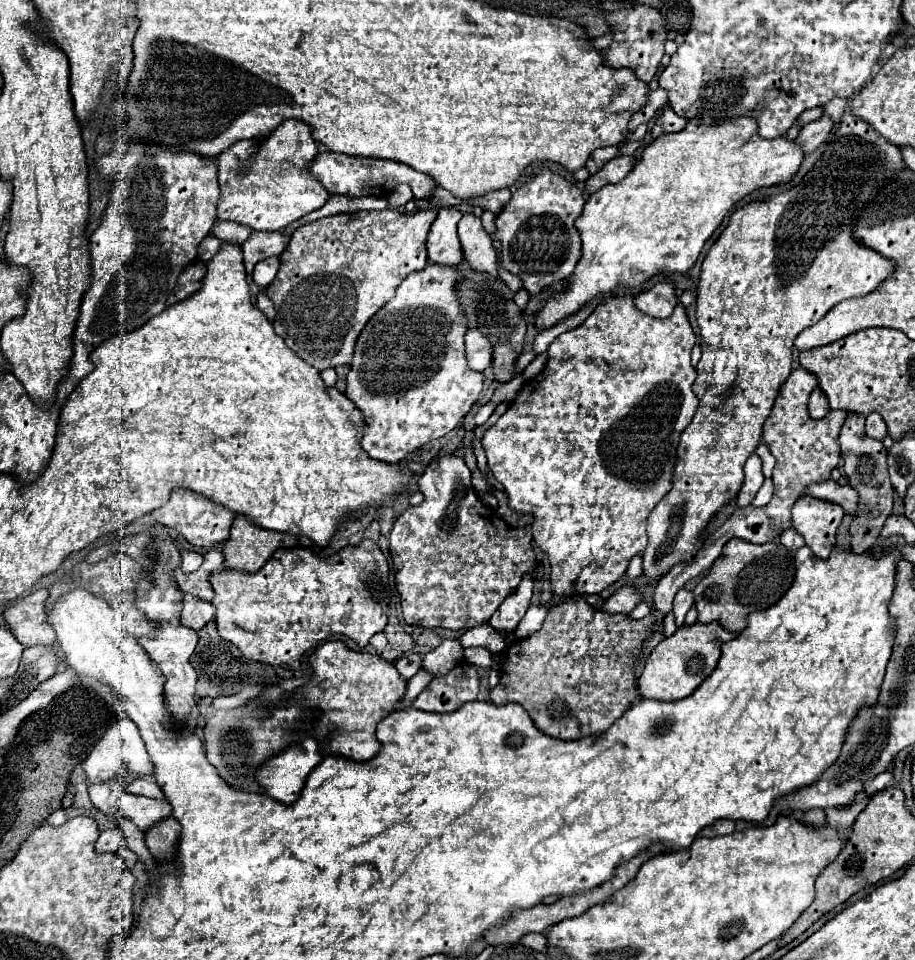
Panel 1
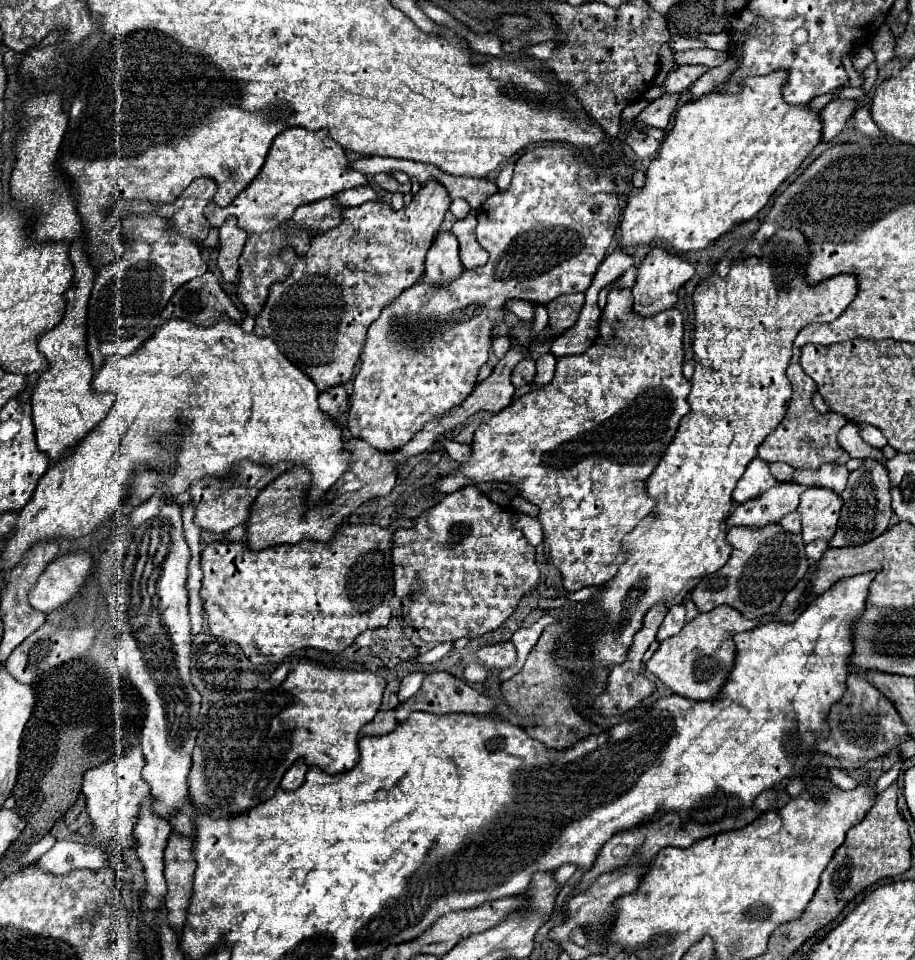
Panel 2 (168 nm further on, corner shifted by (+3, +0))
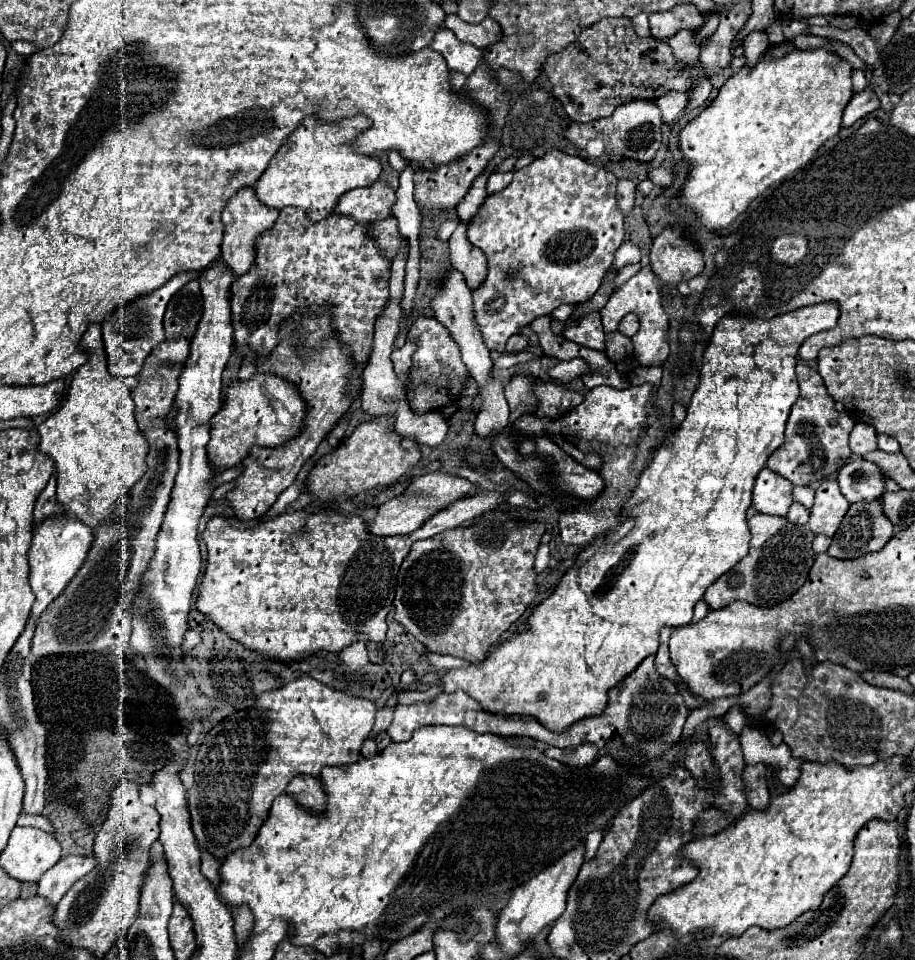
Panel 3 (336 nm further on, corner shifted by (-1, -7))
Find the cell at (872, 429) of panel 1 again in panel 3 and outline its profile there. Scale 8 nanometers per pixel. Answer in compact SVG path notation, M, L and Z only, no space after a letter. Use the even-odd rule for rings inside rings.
M858 422L854 426L854 430L850 432L850 450L856 456L864 456L866 452L870 452L874 448L878 448L876 446L876 430L874 430L874 426Z

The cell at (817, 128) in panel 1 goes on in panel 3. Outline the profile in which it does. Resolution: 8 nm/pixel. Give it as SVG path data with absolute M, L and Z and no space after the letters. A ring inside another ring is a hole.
M864 88L862 92L854 94L854 98L848 102L848 106L844 110L844 122L842 122L842 126L848 128L856 120L864 118L866 114L870 114L870 112L874 112L878 108L880 108L880 100L878 100L876 92L872 88Z

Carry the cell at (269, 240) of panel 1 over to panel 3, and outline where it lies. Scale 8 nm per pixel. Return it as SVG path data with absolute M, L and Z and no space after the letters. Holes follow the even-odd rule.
M376 180L372 186L350 190L348 196L338 202L336 214L344 214L362 222L378 222L392 218L394 202L396 190L388 182Z

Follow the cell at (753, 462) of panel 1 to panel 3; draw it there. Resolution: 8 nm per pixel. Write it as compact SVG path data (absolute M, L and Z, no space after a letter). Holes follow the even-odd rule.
M764 468L754 484L752 504L762 514L786 516L792 504L792 482L778 476L770 468Z

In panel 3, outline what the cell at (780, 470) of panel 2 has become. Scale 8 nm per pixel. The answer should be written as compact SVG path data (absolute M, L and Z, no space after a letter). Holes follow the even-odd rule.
M796 486L794 488L794 500L802 502L810 510L812 504L814 504L814 490L808 488L808 486Z

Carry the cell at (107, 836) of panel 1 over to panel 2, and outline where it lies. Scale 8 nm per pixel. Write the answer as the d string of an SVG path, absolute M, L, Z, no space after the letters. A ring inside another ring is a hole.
M58 841L42 859L42 869L50 873L68 873L72 869L100 869L108 865L108 853L100 845Z

